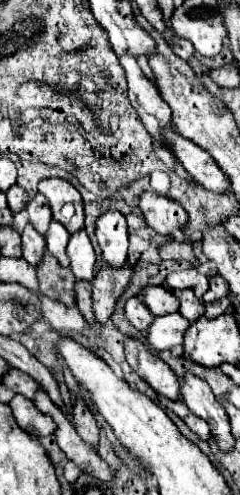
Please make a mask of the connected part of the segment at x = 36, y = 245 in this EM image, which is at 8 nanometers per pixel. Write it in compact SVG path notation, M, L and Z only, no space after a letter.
M28 223L22 231L22 257L30 263L30 265L38 265L42 259L42 253L46 251L46 241L44 237Z

